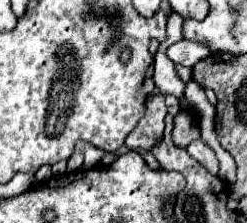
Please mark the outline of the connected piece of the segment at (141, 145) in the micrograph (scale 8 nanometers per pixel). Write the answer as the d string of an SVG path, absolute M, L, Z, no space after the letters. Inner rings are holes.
M163 93L147 99L145 103L145 115L139 119L139 123L135 125L135 129L127 135L125 145L130 149L145 149L150 151L157 141L161 141L161 133L163 133L163 119L165 119L165 97Z

